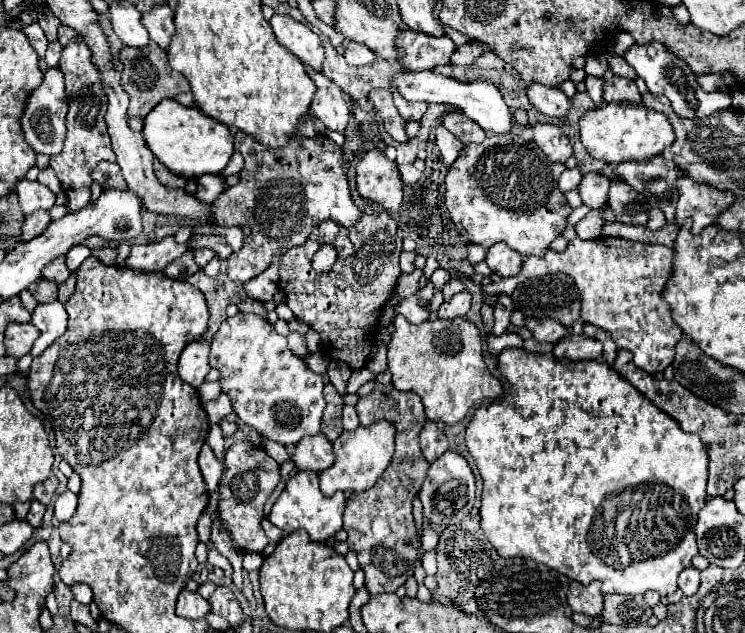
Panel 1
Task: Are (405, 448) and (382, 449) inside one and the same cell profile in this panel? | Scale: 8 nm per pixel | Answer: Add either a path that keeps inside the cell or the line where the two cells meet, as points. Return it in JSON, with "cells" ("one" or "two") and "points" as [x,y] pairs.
{"cells":"two","points":[[372,488],[390,466],[393,450],[395,449],[396,428],[384,420],[367,427],[361,424]]}

